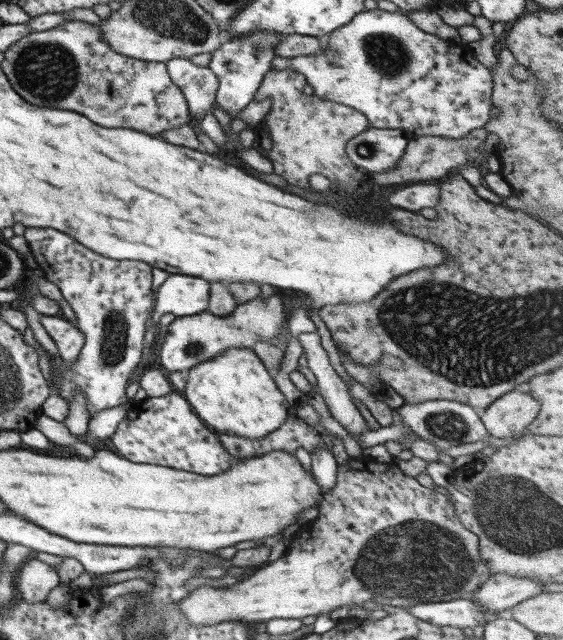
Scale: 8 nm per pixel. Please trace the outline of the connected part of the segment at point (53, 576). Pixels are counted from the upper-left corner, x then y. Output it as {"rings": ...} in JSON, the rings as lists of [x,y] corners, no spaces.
{"rings":[[[33,557],[22,565],[16,578],[21,599],[29,603],[46,601],[51,589],[60,584],[58,570]]]}

